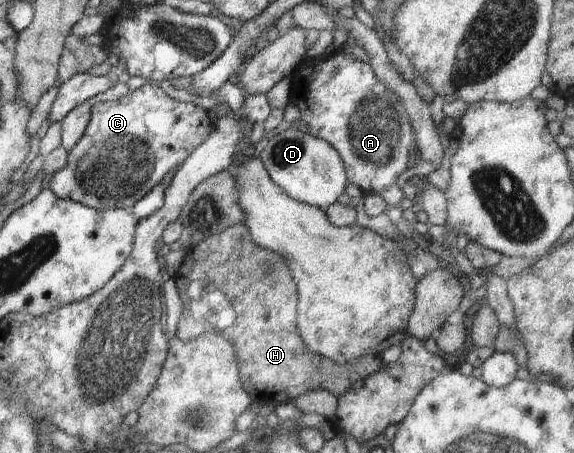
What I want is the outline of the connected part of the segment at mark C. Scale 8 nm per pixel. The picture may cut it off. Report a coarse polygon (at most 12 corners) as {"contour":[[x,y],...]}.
{"contour":[[148,82],[93,106],[49,187],[130,211],[212,136]]}

